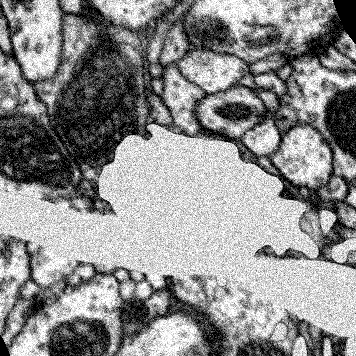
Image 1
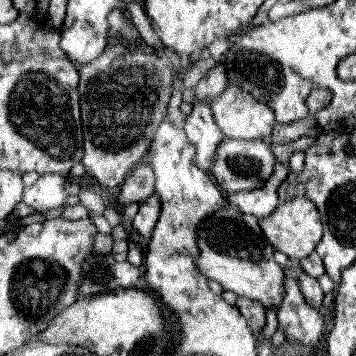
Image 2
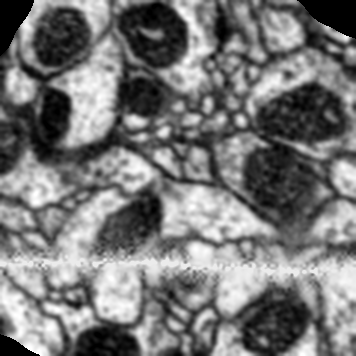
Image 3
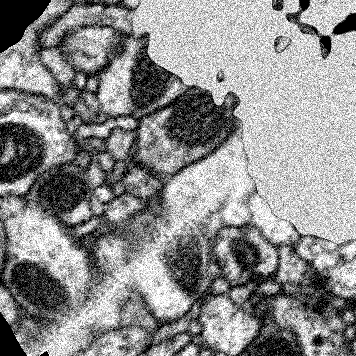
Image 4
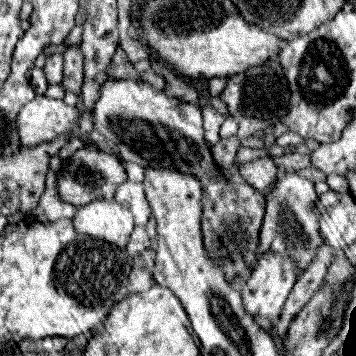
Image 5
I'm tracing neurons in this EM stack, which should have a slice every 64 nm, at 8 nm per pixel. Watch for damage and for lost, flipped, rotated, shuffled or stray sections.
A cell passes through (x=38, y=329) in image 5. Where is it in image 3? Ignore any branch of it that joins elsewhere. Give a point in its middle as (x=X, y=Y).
(x=272, y=347)

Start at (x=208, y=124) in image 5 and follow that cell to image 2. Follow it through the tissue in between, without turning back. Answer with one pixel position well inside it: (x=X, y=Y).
(x=147, y=217)

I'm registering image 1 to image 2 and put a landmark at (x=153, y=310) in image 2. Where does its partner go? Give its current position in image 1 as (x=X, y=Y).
(x=199, y=315)

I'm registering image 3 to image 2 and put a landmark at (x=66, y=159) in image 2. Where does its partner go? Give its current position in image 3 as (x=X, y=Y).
(x=260, y=118)

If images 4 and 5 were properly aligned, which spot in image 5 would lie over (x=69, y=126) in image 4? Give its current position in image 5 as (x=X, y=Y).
(x=304, y=141)

